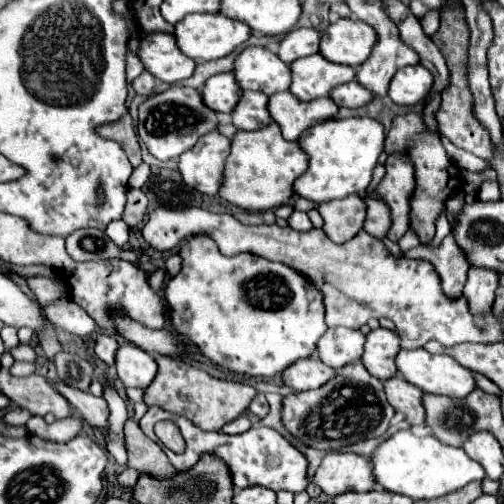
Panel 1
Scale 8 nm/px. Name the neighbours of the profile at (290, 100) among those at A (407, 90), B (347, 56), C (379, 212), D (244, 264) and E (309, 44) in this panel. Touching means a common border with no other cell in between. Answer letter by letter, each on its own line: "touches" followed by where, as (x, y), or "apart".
A: apart
B: apart
C: apart
D: apart
E: apart

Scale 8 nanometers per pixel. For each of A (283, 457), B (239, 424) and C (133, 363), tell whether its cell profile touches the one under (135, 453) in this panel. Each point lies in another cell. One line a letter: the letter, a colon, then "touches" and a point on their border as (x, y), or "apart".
A: touches (157, 445)
B: apart
C: apart

